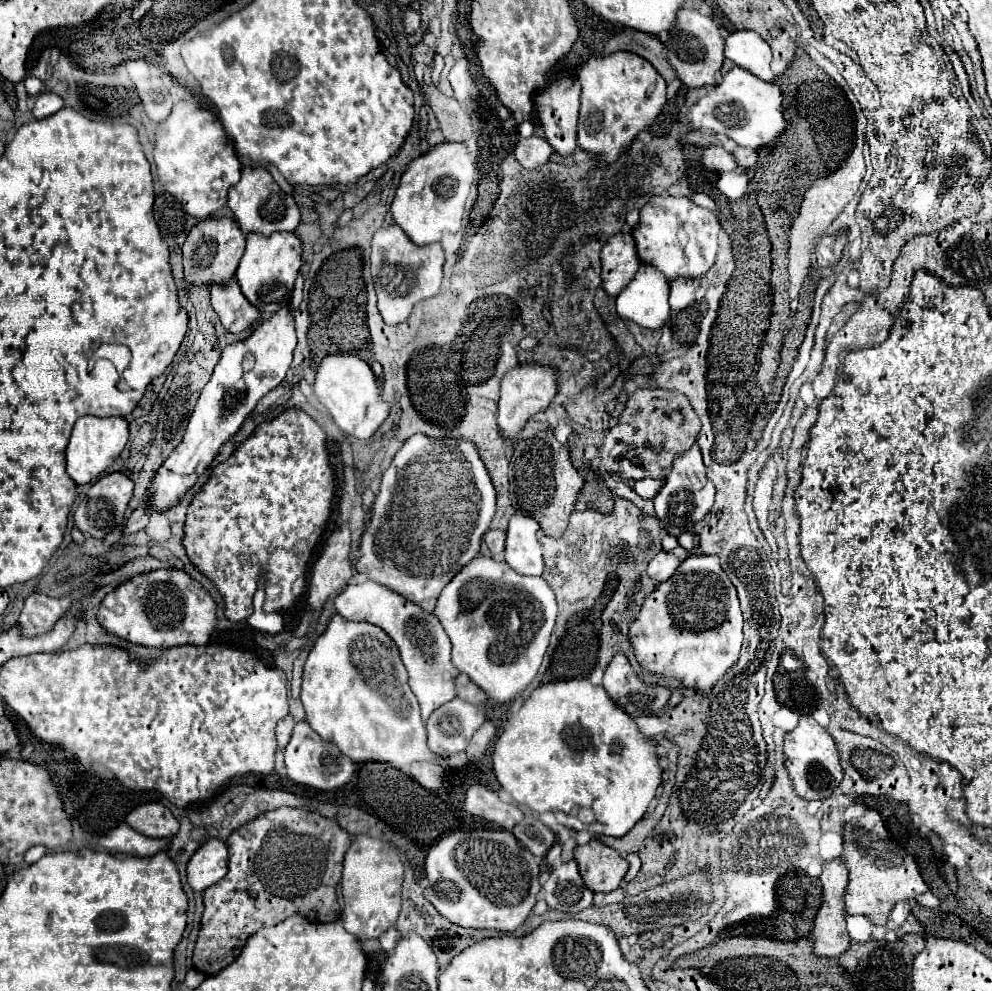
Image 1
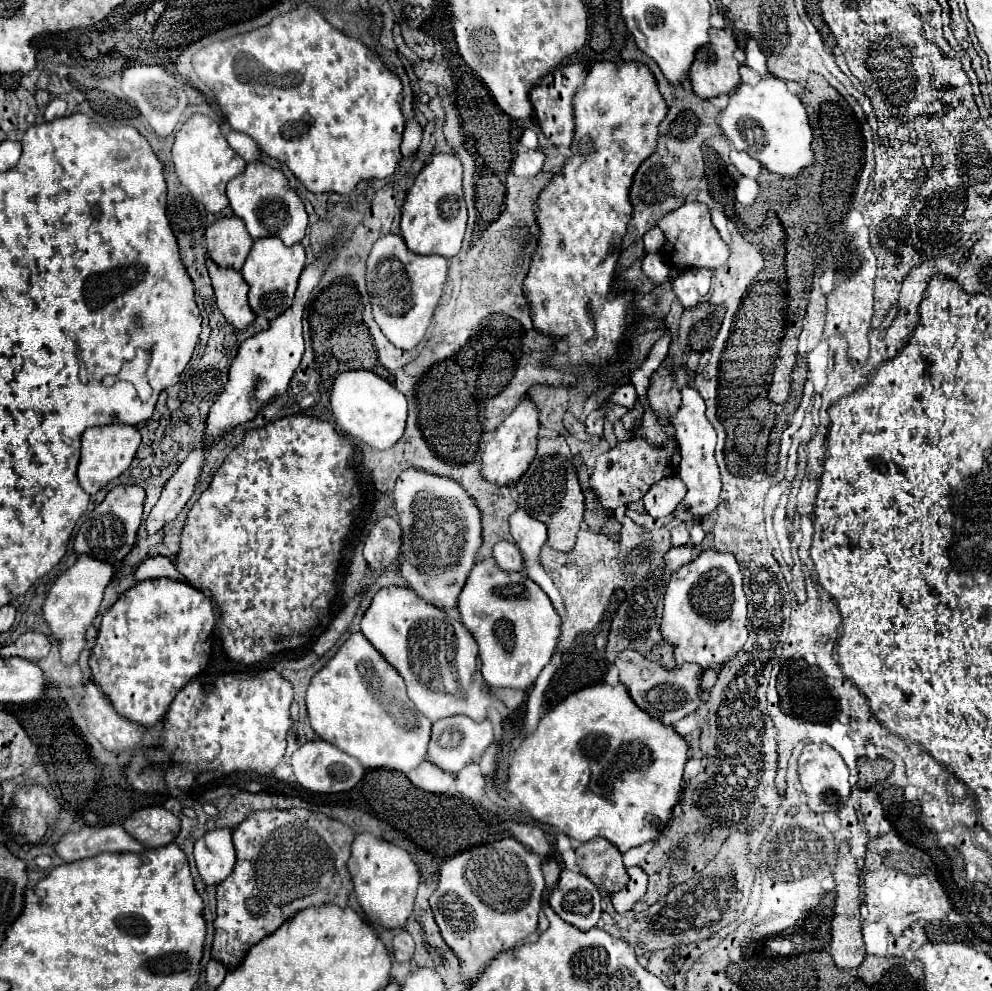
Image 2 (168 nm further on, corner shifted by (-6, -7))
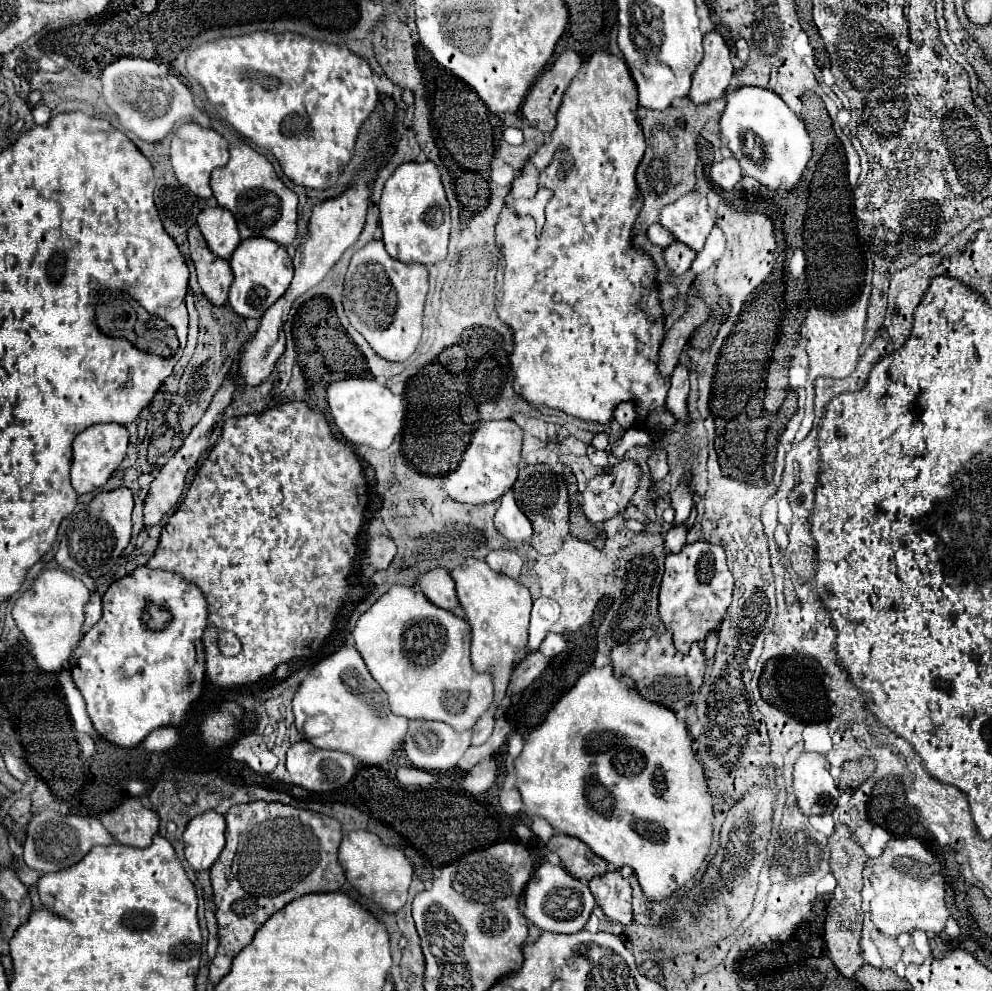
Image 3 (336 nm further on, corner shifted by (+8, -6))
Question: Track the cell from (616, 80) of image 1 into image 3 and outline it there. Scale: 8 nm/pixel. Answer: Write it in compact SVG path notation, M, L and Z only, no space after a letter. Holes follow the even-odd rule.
M597 51L591 55L582 65L579 75L571 81L567 93L563 95L563 103L559 107L559 119L557 119L557 127L551 133L551 141L545 145L549 147L549 155L541 155L541 147L535 151L535 155L531 155L527 159L527 163L521 169L521 175L513 181L507 203L511 203L515 197L533 197L537 193L539 187L547 187L553 191L553 199L547 205L547 223L543 227L541 237L537 239L535 235L535 223L527 217L527 219L519 219L513 215L513 211L503 209L497 225L495 225L495 243L501 251L499 257L499 265L497 265L497 275L495 275L495 311L497 317L513 331L513 353L509 357L511 369L513 369L513 389L515 393L525 399L529 405L533 407L549 407L549 409L559 409L571 417L577 417L581 421L593 421L593 423L601 423L601 425L609 425L613 421L613 409L619 403L631 401L635 405L635 425L637 429L645 431L645 433L669 433L675 425L675 417L673 413L669 413L669 409L665 407L665 399L667 399L667 391L669 391L669 379L663 377L657 369L659 365L659 347L665 335L665 317L663 317L663 307L659 301L659 289L657 289L657 267L655 261L651 259L649 253L645 251L637 251L637 247L633 247L631 243L631 229L633 223L641 211L641 195L637 195L637 183L635 183L635 171L637 165L645 153L645 137L643 131L635 119L635 111L637 111L637 87L627 71L627 65L621 57L615 57L611 53L605 51Z

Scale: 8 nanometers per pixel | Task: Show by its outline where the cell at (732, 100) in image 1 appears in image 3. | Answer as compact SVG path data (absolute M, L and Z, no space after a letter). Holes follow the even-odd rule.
M739 87L727 93L727 107L721 117L721 135L735 153L745 175L773 191L793 191L811 159L811 137L803 121L783 103L779 95L763 87Z

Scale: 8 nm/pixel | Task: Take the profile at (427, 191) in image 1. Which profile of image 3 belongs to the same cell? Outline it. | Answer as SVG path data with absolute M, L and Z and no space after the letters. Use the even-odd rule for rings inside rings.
M411 161L395 169L379 201L379 225L387 253L401 263L433 265L447 257L449 203L433 161Z

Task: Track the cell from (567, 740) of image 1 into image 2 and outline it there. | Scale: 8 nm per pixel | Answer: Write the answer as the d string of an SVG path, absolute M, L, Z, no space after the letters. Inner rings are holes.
M593 684L569 694L541 716L539 726L515 750L507 770L507 788L541 824L553 826L579 842L601 836L613 842L619 852L625 852L647 840L655 840L657 830L671 820L669 810L681 794L687 748L687 742L671 726L663 726L641 712L629 700L623 684L615 688Z

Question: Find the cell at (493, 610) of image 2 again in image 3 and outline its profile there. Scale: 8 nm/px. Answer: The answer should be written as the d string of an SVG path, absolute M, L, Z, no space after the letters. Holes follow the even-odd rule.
M467 559L459 567L451 571L451 577L457 585L459 603L467 615L467 623L471 625L471 661L477 671L489 671L493 675L494 701L489 709L480 717L473 727L471 745L483 745L495 725L495 712L505 697L507 681L513 673L513 663L521 663L527 653L527 629L529 629L529 613L531 613L531 595L529 589L523 587L515 579L507 579L507 575L495 573L487 567L485 561Z

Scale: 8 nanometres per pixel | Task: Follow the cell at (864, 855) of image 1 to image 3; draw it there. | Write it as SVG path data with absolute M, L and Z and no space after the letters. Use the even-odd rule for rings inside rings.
M891 839L883 855L871 859L869 881L873 887L871 921L885 935L925 931L941 935L951 917L945 905L945 879L937 851L923 851L917 839Z

